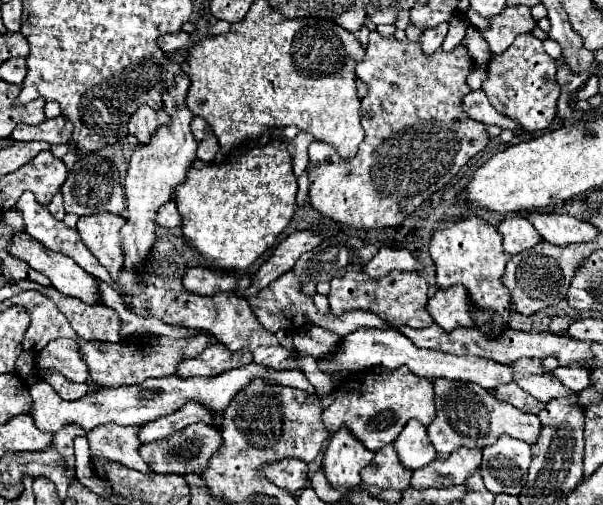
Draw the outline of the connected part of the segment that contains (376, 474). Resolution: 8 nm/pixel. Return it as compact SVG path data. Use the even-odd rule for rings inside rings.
M385 445L375 453L375 459L361 471L361 481L385 489L407 489L411 471L403 467L393 445Z

